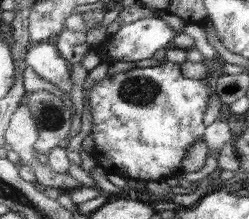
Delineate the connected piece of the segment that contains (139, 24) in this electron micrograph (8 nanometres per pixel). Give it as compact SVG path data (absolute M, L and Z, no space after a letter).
M158 16L138 19L120 26L115 34L92 46L92 52L99 56L101 62L109 64L150 59L154 57L154 51L162 47L168 49L174 30Z

